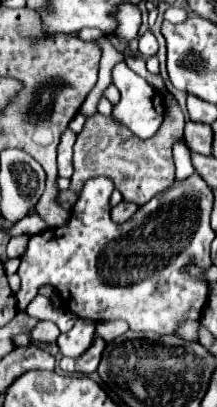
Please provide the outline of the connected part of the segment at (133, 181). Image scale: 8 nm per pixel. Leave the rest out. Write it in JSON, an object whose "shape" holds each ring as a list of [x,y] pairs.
{"shape":[[[172,95],[166,99],[166,107],[168,113],[160,131],[146,141],[132,135],[126,127],[116,125],[112,117],[102,117],[100,113],[88,117],[74,145],[74,175],[72,175],[70,189],[80,193],[86,179],[104,175],[114,181],[116,189],[124,195],[124,201],[132,201],[136,205],[144,205],[154,195],[168,189],[175,180],[172,145],[182,135],[184,115]]]}

